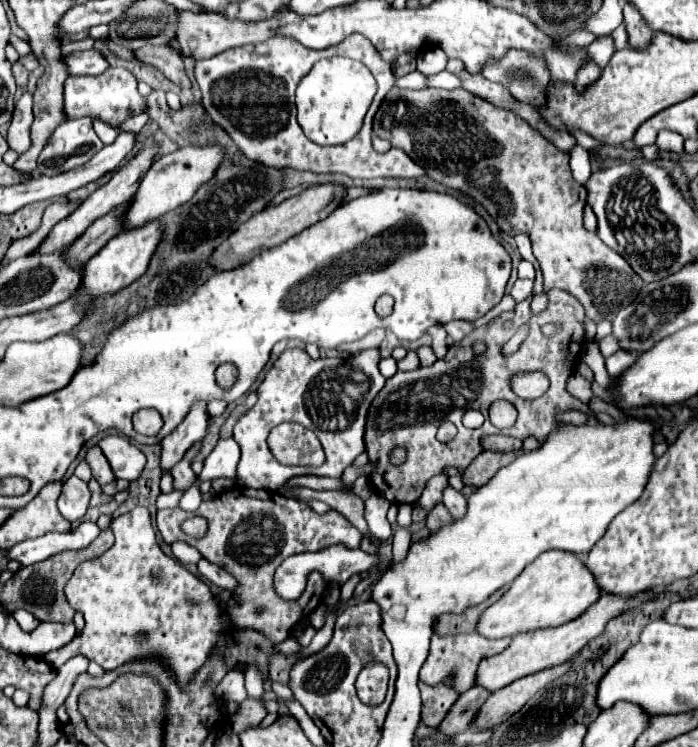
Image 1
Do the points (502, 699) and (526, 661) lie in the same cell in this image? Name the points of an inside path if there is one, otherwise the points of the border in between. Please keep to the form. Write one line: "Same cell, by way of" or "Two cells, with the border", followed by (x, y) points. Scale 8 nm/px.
Two cells, with the border (490, 693), (508, 686), (515, 680), (523, 679), (525, 676), (530, 676), (541, 670), (553, 668), (553, 666), (570, 661)

